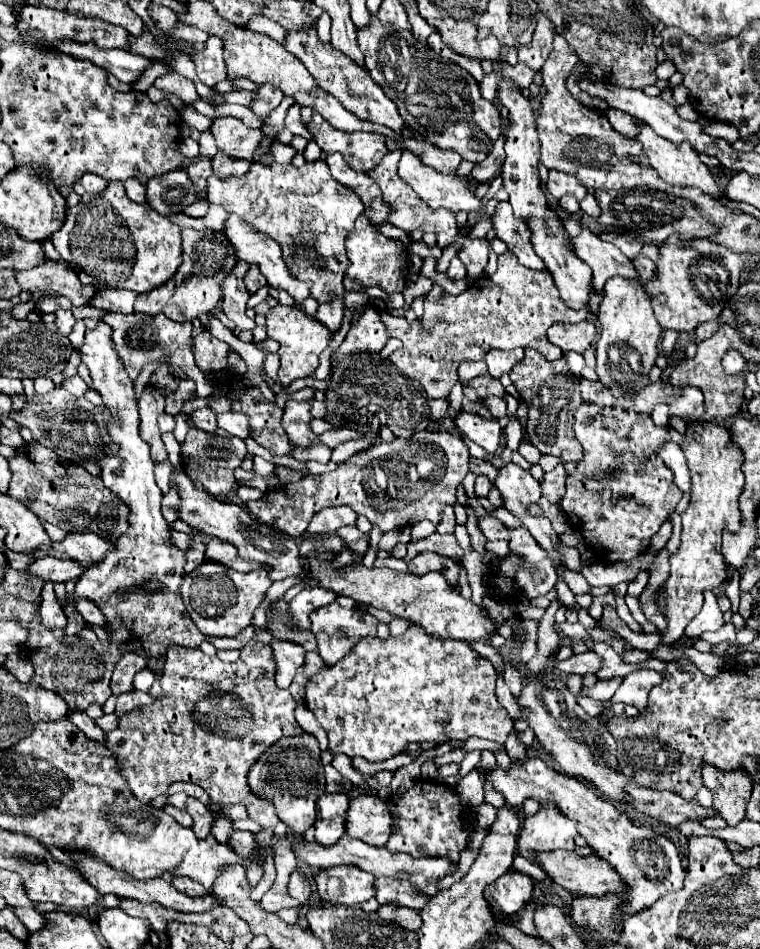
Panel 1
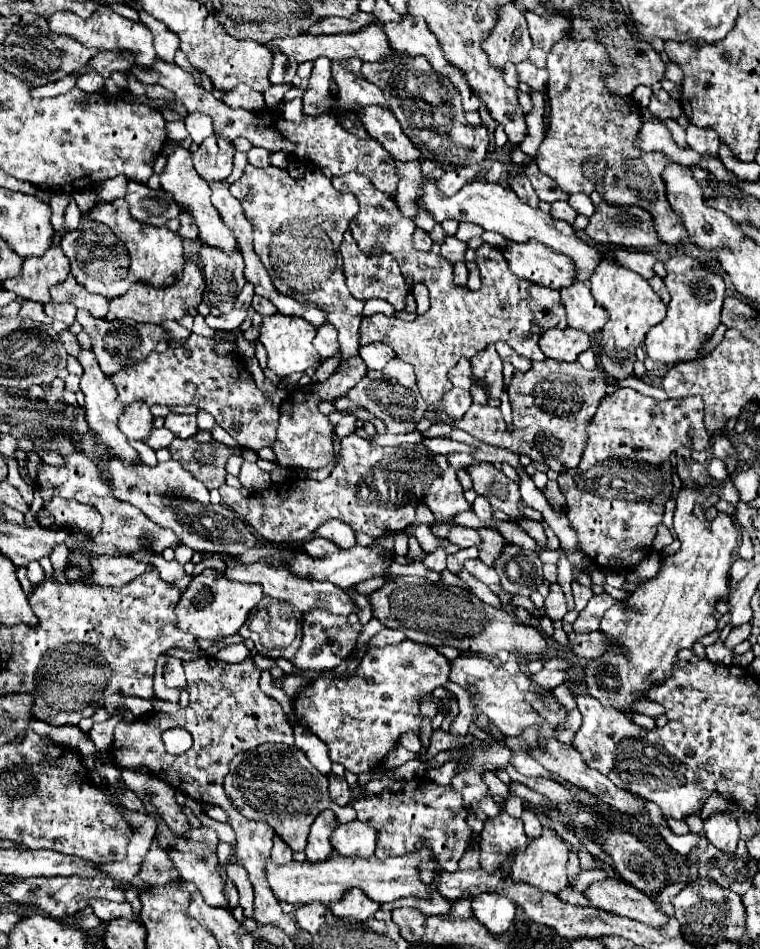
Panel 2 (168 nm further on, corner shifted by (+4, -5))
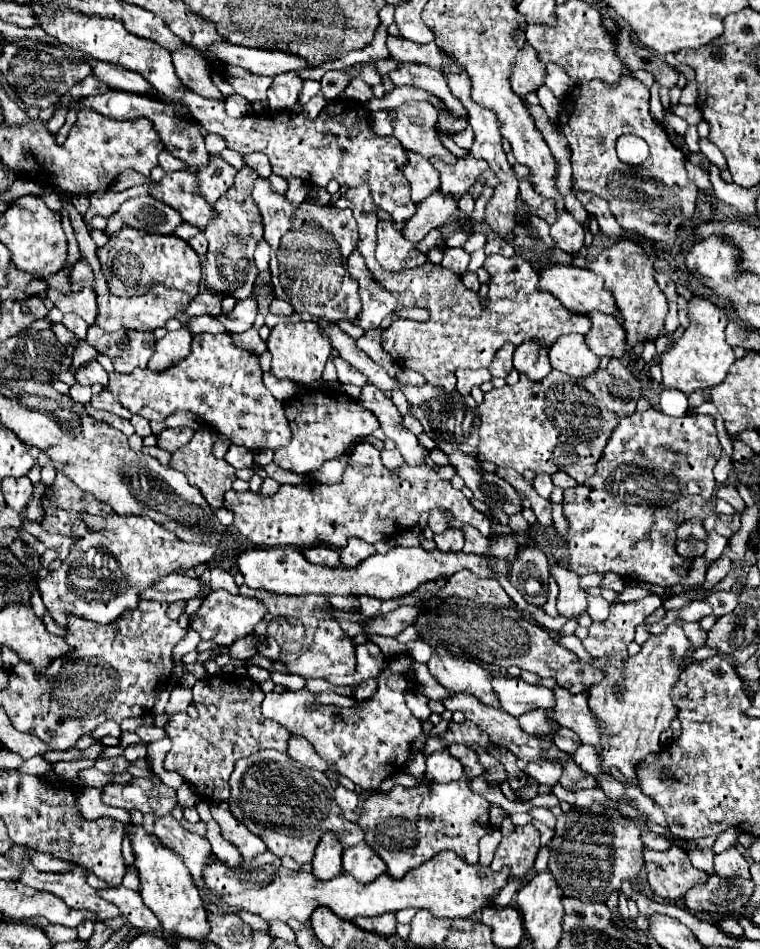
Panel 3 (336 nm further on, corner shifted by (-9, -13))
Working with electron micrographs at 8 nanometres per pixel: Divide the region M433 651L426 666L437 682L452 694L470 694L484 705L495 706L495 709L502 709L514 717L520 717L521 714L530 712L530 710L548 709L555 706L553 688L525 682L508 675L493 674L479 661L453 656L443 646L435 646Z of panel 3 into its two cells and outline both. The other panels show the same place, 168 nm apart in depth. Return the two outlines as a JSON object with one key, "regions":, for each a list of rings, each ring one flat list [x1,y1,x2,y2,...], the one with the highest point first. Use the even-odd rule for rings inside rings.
{"regions":[[[435,646,433,651,426,666,440,685,452,694,470,694,484,705,499,709,499,699,492,690,494,674,485,665,471,658,453,656,443,646]],[[499,674,493,675,491,683,492,690,499,699,499,709,508,712,511,716,520,717,521,714,530,710,548,709,555,706,553,688]]]}

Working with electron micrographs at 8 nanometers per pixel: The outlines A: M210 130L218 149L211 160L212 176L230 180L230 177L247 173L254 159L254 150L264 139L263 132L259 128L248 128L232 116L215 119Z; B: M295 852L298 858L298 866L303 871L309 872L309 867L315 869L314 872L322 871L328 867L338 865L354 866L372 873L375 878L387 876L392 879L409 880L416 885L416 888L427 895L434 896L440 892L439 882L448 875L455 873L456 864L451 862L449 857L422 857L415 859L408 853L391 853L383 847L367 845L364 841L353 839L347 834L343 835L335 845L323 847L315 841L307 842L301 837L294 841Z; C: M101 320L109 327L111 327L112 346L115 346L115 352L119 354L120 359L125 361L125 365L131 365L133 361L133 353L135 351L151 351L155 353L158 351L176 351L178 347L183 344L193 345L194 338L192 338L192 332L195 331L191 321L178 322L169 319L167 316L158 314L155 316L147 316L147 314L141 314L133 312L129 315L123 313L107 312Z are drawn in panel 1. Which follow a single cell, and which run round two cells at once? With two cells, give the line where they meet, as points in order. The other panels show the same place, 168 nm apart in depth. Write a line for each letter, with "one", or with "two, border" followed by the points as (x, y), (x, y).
A: two, border (218, 152), (230, 159), (246, 159), (250, 161)
B: one
C: one

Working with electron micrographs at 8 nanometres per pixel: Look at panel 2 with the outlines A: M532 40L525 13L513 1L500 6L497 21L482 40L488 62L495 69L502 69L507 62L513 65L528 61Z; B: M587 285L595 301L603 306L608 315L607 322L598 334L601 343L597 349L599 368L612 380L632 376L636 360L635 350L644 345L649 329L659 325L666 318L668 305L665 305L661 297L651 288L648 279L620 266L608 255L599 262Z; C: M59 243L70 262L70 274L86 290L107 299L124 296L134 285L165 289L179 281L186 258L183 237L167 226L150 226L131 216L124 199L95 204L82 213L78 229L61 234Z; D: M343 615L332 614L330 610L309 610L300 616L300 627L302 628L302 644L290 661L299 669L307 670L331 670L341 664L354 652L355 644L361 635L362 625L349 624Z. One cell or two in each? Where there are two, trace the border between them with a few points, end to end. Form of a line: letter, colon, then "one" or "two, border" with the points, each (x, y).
A: one
B: one
C: one
D: one

